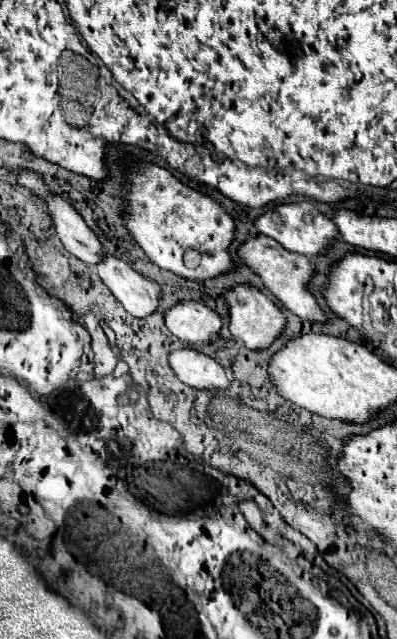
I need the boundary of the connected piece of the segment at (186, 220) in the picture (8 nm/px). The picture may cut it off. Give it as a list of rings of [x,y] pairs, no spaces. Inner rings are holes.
[[[145,165],[127,175],[127,211],[125,225],[145,251],[145,255],[161,269],[183,279],[213,279],[235,269],[229,247],[235,239],[235,221],[213,197],[203,195],[175,179],[167,169]],[[197,251],[201,259],[195,267],[185,265],[185,253]]]

